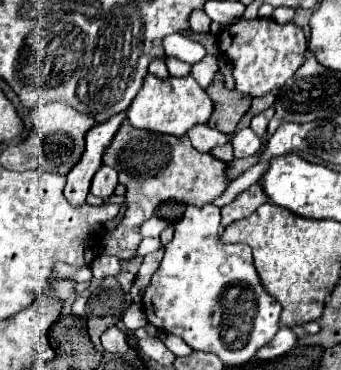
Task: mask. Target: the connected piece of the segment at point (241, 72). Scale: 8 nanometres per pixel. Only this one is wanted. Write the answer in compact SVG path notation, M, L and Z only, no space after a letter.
M254 18L254 20L238 20L236 24L228 26L220 32L218 38L220 52L234 64L234 80L236 90L250 96L264 96L274 88L286 84L288 78L304 62L306 52L306 38L304 32L296 24L276 24L274 20Z

